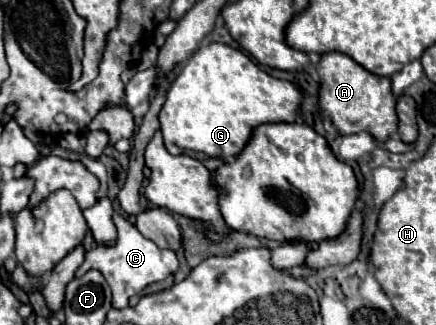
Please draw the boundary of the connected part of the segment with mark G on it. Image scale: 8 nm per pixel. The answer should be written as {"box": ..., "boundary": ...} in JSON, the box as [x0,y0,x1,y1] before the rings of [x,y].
{"box":[159,43,303,157],"boundary":[[[225,43],[201,45],[171,81],[159,113],[165,143],[201,151],[209,157],[233,157],[261,123],[293,121],[303,99],[301,89],[261,71],[245,53]]]}

